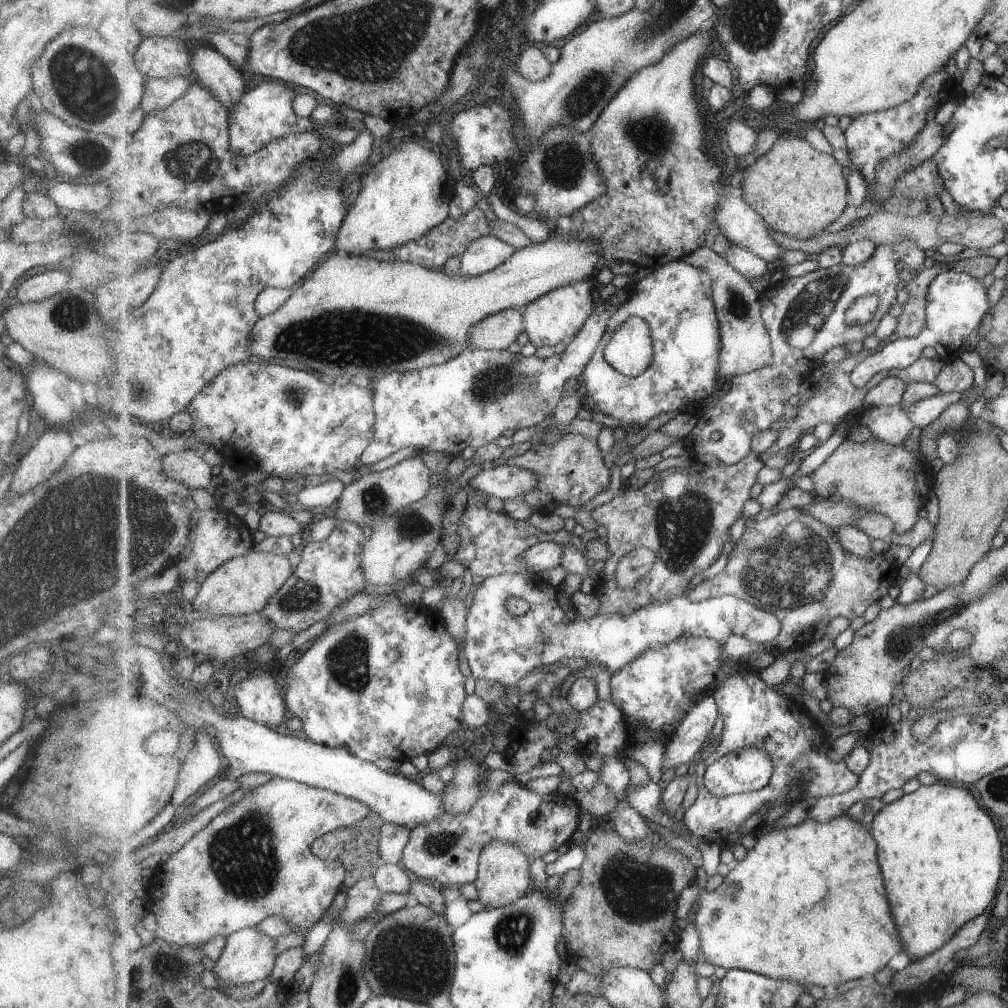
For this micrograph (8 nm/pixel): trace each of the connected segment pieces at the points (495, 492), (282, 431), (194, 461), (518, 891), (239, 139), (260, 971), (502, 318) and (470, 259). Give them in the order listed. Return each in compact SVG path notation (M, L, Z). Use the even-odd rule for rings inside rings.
M498 465L483 468L468 480L469 484L487 494L490 498L498 499L521 498L523 494L537 488L537 474L525 468L512 465Z
M255 358L231 366L223 370L209 386L205 386L189 404L188 411L193 417L192 437L216 449L225 463L239 473L261 469L270 476L282 478L288 486L296 474L301 479L311 474L332 473L334 470L358 475L363 470L361 457L376 435L373 388L353 383L327 384L319 375L316 371L297 370Z
M191 449L169 453L163 458L163 468L169 478L183 482L191 488L207 491L213 480L213 468L205 462L205 458Z
M493 840L487 844L481 852L481 862L476 885L479 900L487 906L487 909L501 908L501 906L511 906L515 900L523 898L535 887L532 885L532 877L529 872L529 856L517 848L517 844L503 842L503 840Z
M269 80L269 82L263 82L255 88L247 89L245 96L233 106L233 110L230 112L230 145L231 150L239 156L251 156L255 152L259 152L263 146L267 146L269 142L273 140L279 140L279 138L285 138L297 133L313 132L317 130L319 126L315 122L311 121L311 116L308 120L299 121L297 114L293 112L293 98L295 98L295 92L293 88L289 86L283 86L281 82L277 80Z
M255 927L245 928L233 933L226 940L225 947L214 967L214 972L217 972L217 978L219 978L219 984L221 984L221 990L269 980L271 970L275 970L277 963L275 959L279 955L275 951L276 939L260 934Z
M507 309L485 318L477 326L473 326L473 332L469 332L469 347L473 349L507 350L513 342L517 342L521 332L526 332L524 310Z
M493 235L483 236L469 244L465 256L461 258L461 275L476 277L491 272L507 262L517 252L516 248Z

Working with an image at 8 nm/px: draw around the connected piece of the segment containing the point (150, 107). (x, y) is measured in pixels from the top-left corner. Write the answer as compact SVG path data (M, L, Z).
M150 78L147 82L139 116L157 114L165 108L169 108L173 102L181 98L191 88L194 78Z

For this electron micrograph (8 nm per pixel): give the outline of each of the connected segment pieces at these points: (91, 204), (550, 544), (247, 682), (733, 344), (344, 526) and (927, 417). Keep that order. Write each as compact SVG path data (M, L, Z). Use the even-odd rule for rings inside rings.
M54 179L46 181L44 193L58 209L82 213L99 213L110 202L109 187L103 182L75 184Z
M557 539L543 541L541 544L535 544L533 548L529 548L523 556L523 568L527 572L539 574L550 568L561 565L563 558L563 550L567 548L567 541L558 541Z
M256 672L233 685L240 716L277 728L286 722L284 685L273 674Z
M699 248L684 260L689 266L705 270L713 276L713 302L720 320L721 370L720 381L730 383L739 375L745 376L754 370L764 369L773 360L772 340L762 316L761 291L737 272L725 256L712 248Z
M337 522L326 539L312 541L300 550L300 562L291 578L260 613L269 618L275 628L295 632L303 632L315 622L327 619L341 604L363 592L369 583L361 568L361 552L367 539L358 524Z
M939 391L937 394L921 399L910 406L909 404L901 404L901 406L907 410L913 424L922 429L932 424L932 422L935 422L935 420L943 414L943 410L945 410L947 406L953 404L953 402L957 402L957 400L961 400L961 393L946 393L949 392Z

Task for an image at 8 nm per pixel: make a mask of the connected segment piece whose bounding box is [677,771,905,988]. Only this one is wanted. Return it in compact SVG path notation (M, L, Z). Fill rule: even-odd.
M813 771L806 772L791 784L791 790L779 802L765 804L759 812L749 816L751 820L743 822L743 826L729 836L730 844L727 847L737 842L743 834L746 836L756 832L756 845L742 861L730 868L716 889L700 891L699 899L692 903L685 918L693 916L699 904L695 924L687 923L685 929L679 932L677 946L684 962L695 964L700 945L708 963L727 971L741 969L773 980L787 979L807 986L813 984L824 988L831 985L837 988L840 984L863 978L866 974L873 976L885 968L893 956L905 952L891 916L891 906L877 860L879 847L869 826L855 822L847 814L825 824L809 818L801 826L773 828L764 833L759 831L772 806L787 804L803 797L812 783Z

